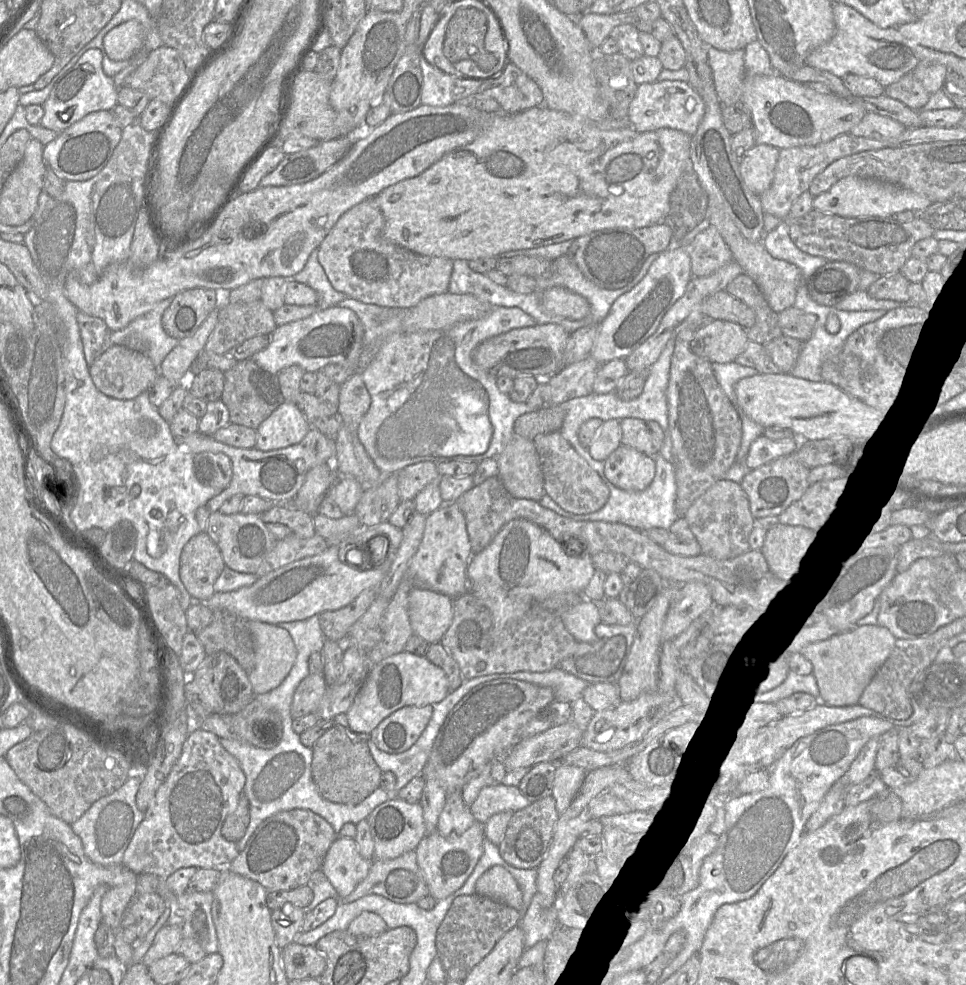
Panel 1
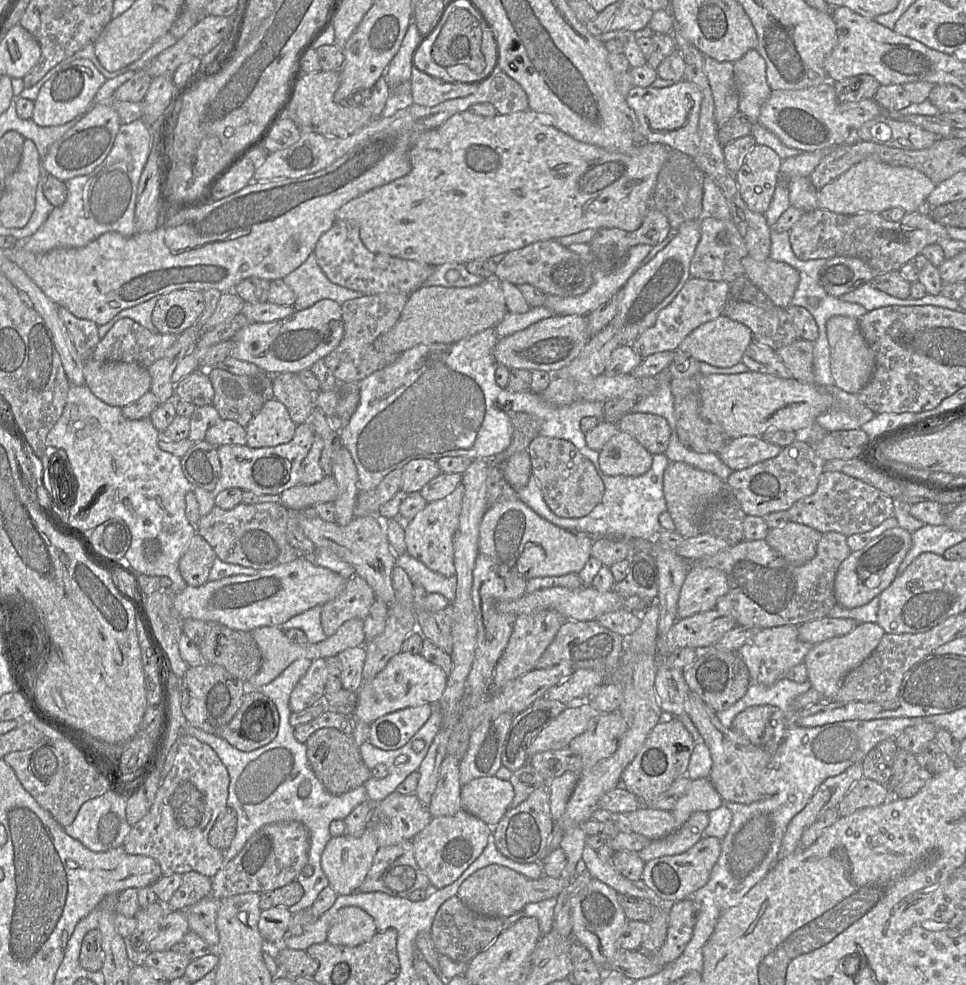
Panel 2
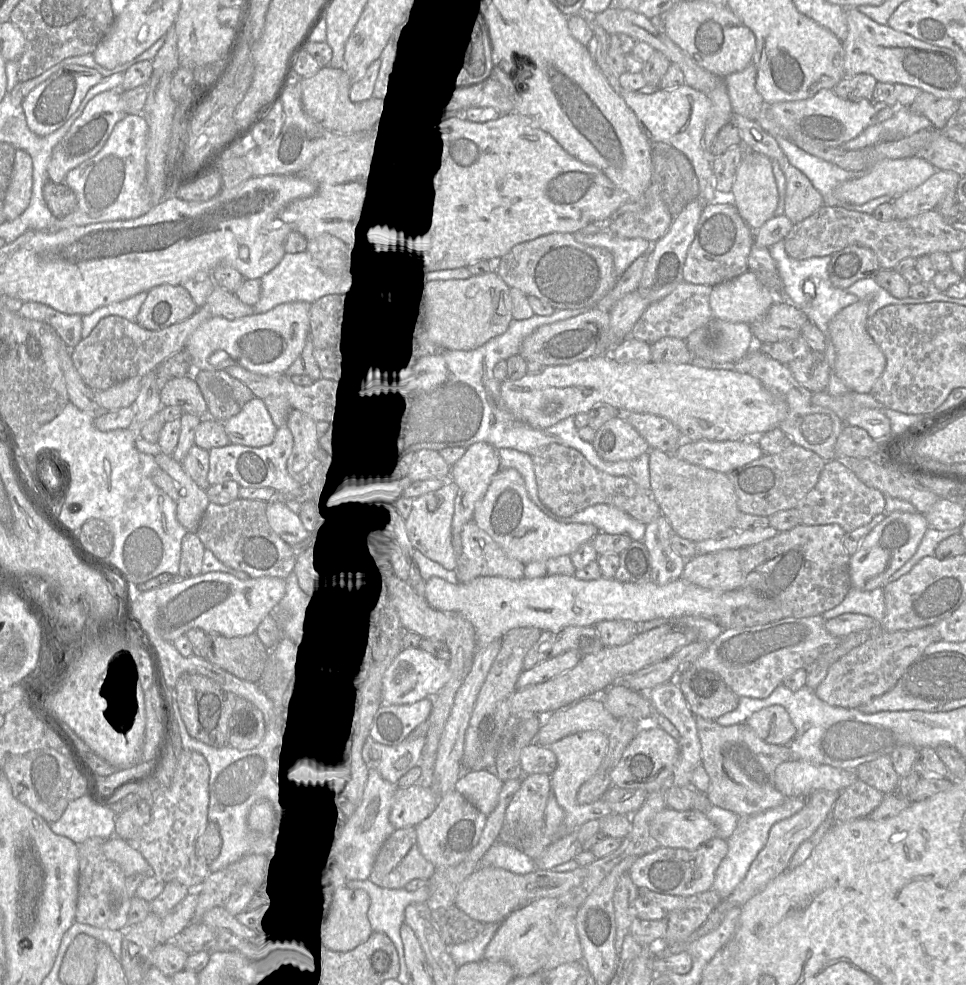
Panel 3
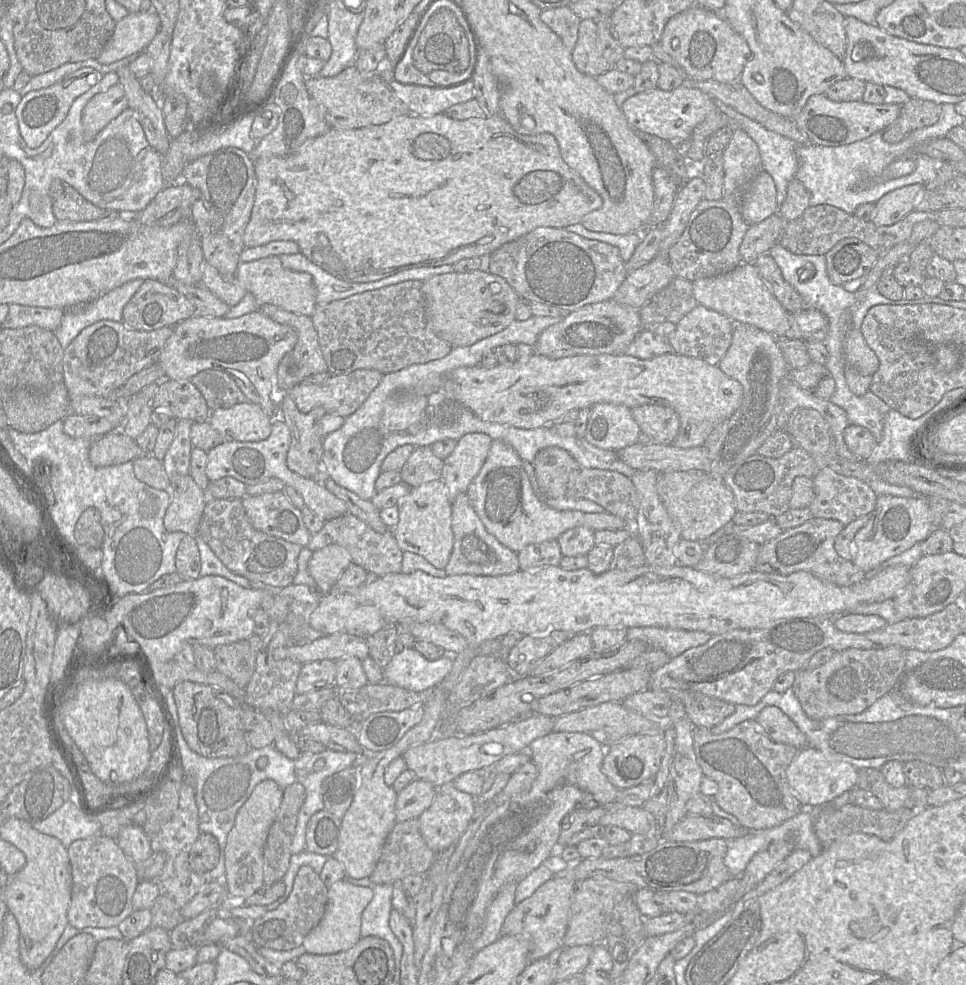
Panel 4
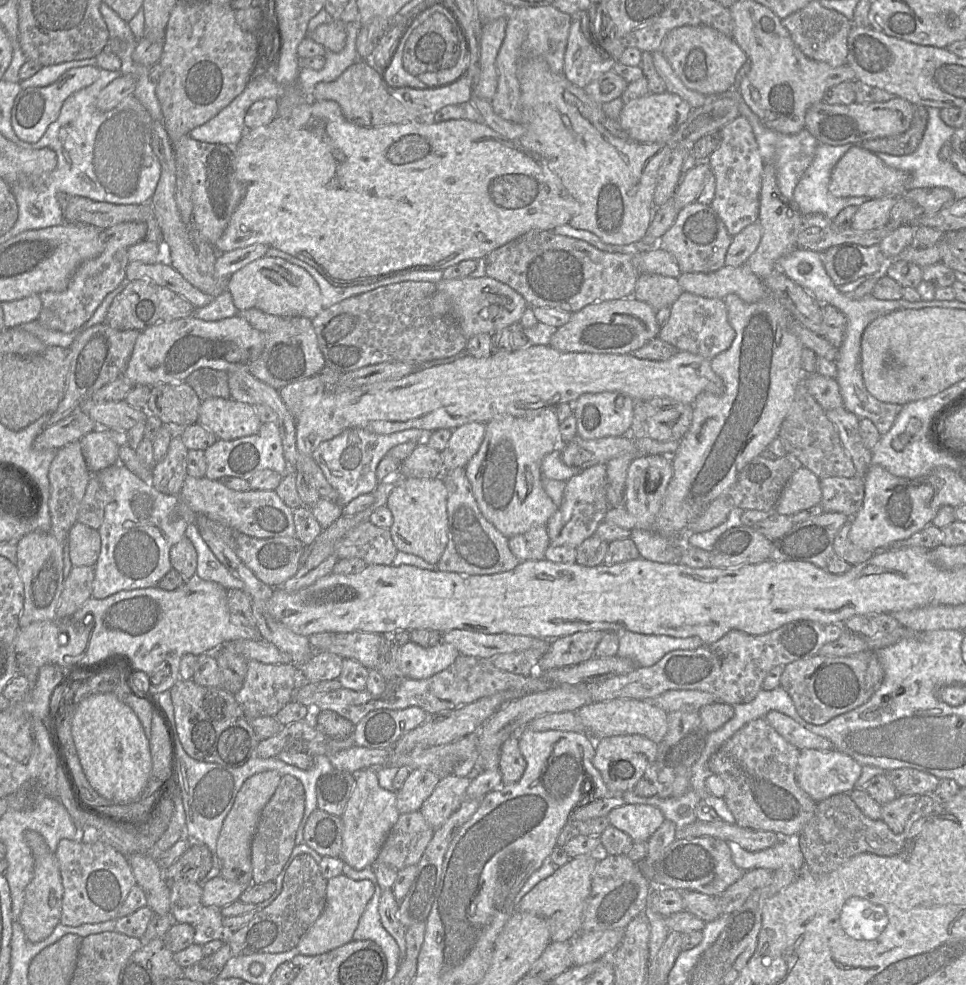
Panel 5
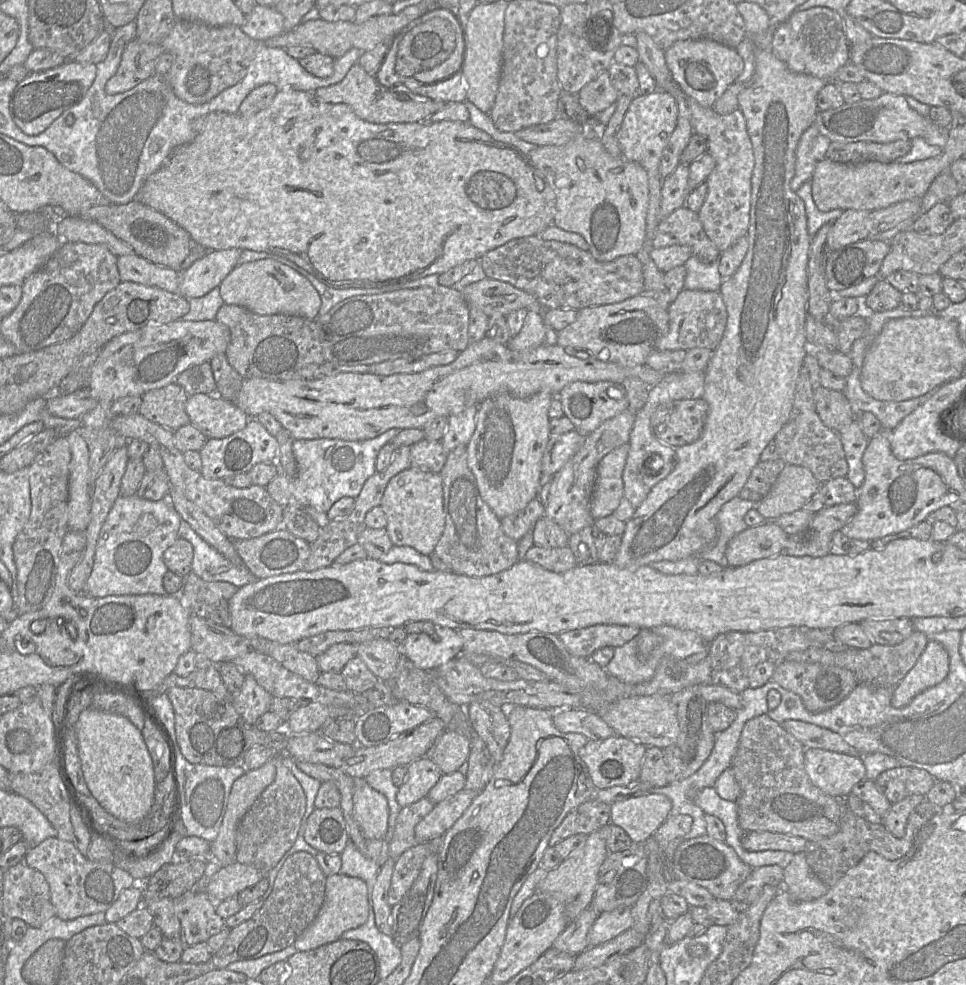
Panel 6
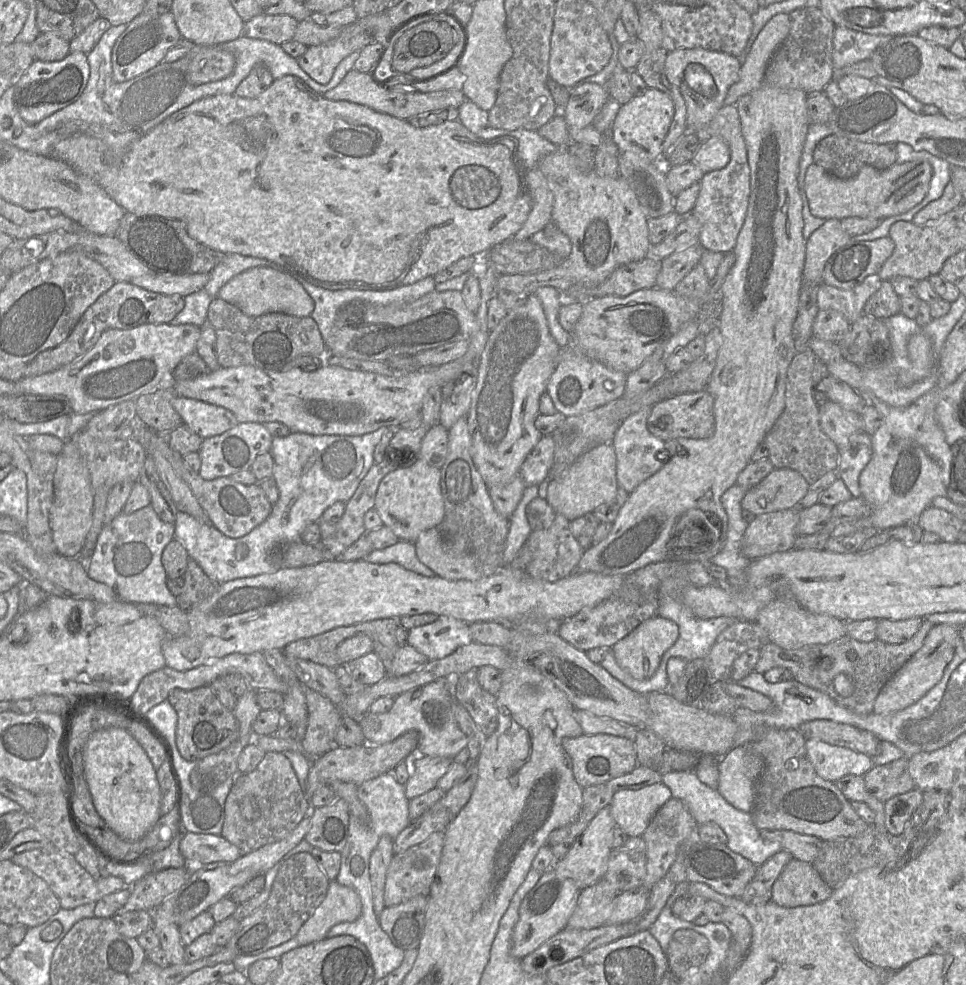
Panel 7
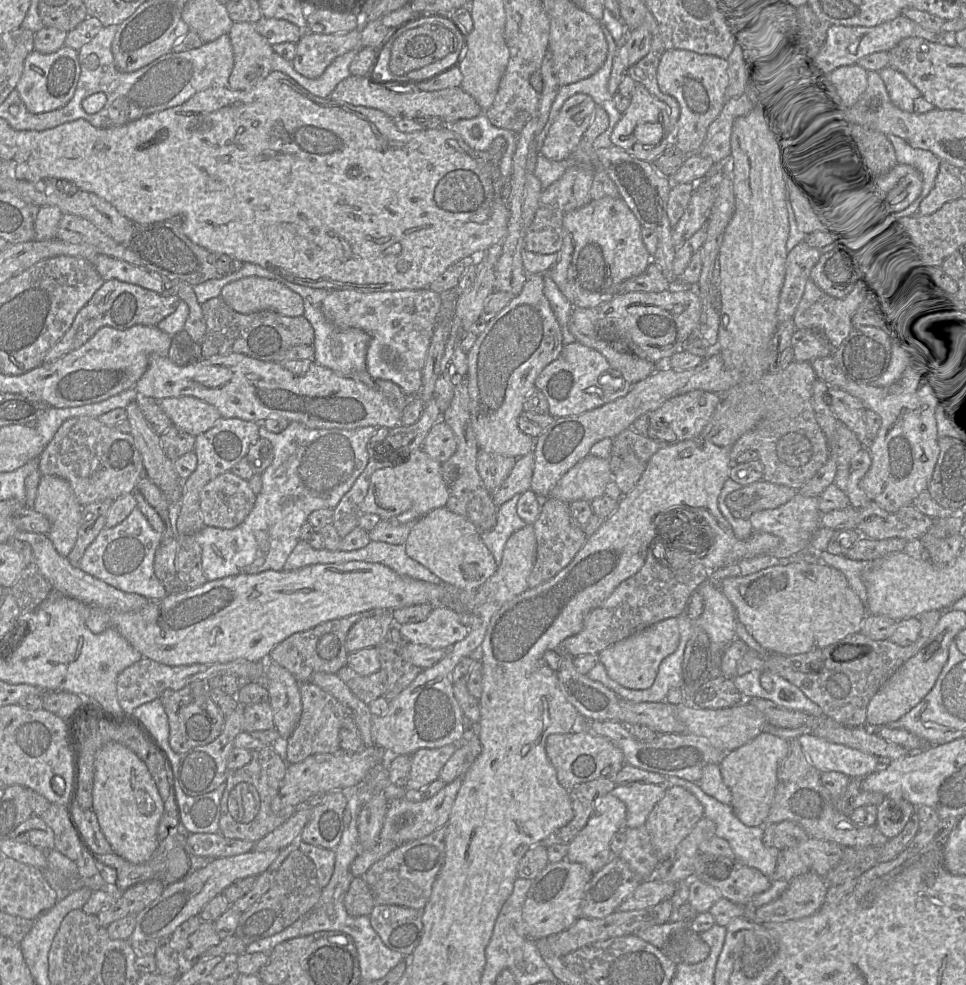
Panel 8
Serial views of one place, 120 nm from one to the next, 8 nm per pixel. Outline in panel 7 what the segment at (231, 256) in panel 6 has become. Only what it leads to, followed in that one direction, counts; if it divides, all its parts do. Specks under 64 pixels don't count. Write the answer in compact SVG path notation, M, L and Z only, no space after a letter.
M209 273L187 275L151 274L131 279L130 284L145 290L163 294L185 297L204 288L209 280Z

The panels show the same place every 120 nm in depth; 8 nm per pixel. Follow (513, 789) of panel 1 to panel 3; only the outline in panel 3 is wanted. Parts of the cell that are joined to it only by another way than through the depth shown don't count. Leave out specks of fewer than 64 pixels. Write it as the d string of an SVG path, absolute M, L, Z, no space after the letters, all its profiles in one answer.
M490 769L464 771L454 790L487 816L497 805L503 783Z

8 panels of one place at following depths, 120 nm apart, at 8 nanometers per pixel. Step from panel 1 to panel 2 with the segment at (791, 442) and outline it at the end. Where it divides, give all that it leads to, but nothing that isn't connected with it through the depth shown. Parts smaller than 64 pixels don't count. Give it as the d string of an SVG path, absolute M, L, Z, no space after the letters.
M742 436L731 439L717 455L729 468L737 471L774 458L781 450L780 446L767 443L762 437Z

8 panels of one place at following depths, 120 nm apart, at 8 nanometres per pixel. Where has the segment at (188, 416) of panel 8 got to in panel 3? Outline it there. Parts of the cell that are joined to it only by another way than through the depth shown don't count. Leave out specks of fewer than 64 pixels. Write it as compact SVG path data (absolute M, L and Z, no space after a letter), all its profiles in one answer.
M254 397L241 411L223 422L231 443L262 447L273 442L278 427L263 399Z

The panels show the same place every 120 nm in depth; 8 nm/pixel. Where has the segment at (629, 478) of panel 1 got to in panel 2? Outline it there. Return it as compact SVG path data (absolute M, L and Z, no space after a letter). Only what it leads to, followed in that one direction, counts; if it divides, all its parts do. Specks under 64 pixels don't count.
M618 431L599 451L599 466L608 476L641 476L652 466L653 455L625 432Z

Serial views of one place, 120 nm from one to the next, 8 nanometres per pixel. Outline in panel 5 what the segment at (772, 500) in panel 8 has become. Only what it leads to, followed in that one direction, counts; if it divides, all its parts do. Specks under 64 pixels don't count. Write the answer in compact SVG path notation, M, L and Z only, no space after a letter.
M802 466L787 481L773 512L792 516L819 504L821 497L820 479L810 469Z

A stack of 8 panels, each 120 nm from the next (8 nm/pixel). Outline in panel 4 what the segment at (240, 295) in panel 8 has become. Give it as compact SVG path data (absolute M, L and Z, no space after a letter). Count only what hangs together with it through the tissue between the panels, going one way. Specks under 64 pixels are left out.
M268 256L251 262L239 262L238 281L251 293L259 306L274 305L286 311L311 317L317 307L313 278L305 272L285 268L278 256Z

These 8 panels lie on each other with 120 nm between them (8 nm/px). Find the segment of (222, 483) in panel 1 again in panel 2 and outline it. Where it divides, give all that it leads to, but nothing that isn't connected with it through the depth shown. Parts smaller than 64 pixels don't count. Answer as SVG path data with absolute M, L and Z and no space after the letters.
M205 440L194 443L181 457L181 467L191 484L213 491L221 472L217 447Z

